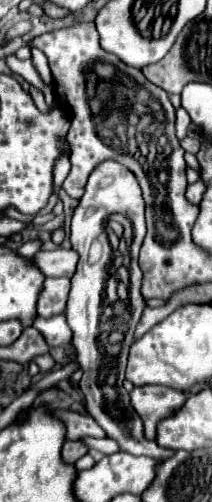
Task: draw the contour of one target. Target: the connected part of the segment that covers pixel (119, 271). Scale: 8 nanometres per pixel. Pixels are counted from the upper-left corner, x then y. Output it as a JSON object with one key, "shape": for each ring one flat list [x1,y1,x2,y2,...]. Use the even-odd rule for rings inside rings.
{"shape":[[116,161,100,163,86,185,74,217,70,243,78,251,80,261,66,307,66,323,74,333,72,345,76,347,76,361,84,375,80,389,88,413,96,423,114,439,120,451,130,455,146,455,156,461,172,457,172,449,162,449,156,441,144,437,140,415,132,409,130,393,124,389,124,371,128,349,134,341,134,329,144,311,144,297,140,295,142,271,138,267,138,251,146,235,144,199,136,177]]}

